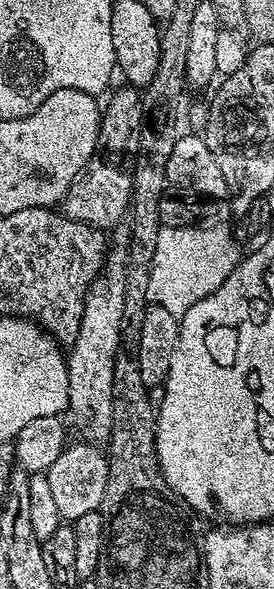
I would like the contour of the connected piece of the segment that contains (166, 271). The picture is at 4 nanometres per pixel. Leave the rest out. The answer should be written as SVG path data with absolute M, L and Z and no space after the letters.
M225 224L195 225L191 228L162 227L159 231L159 252L150 268L147 300L182 317L195 302L207 297L224 284L243 257L232 230Z

